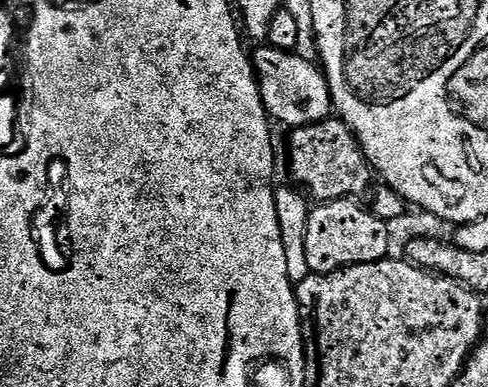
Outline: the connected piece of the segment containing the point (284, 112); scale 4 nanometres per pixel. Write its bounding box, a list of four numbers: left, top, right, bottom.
[252,45,331,129]

